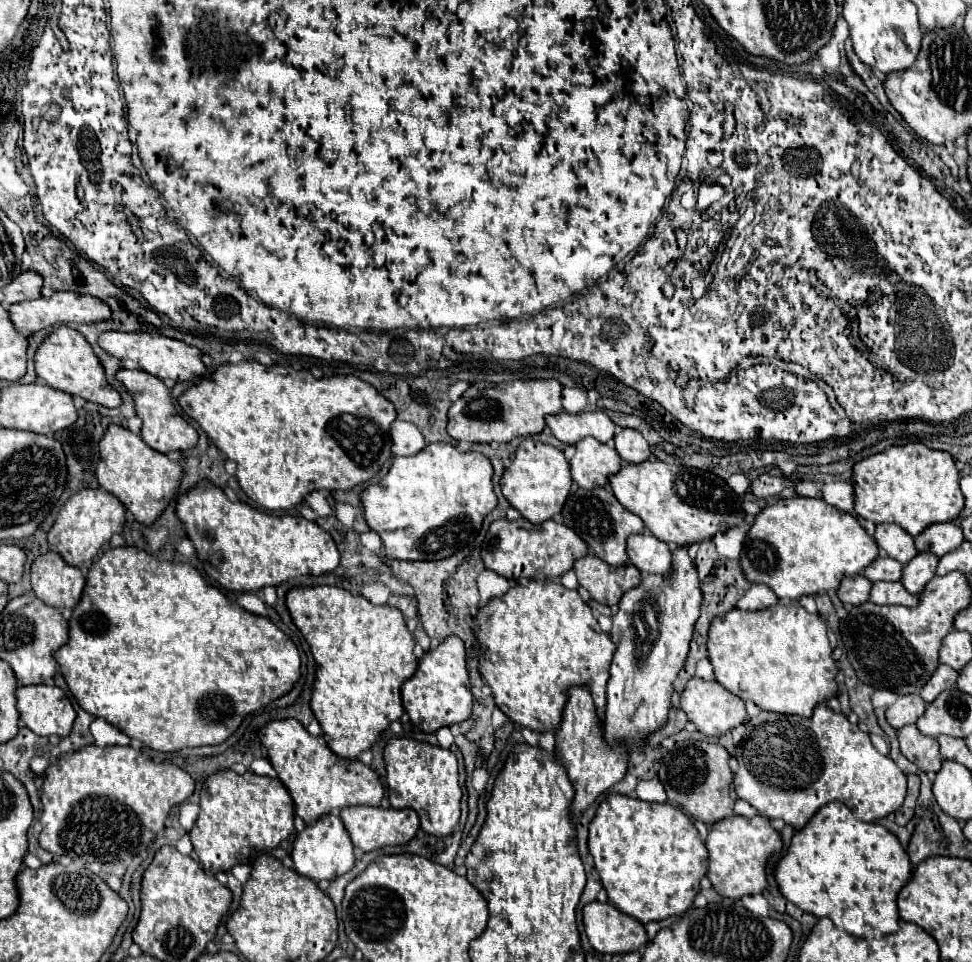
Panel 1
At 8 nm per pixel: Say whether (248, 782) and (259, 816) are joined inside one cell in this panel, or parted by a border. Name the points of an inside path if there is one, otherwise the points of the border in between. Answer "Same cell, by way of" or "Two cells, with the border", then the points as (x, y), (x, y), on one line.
Same cell, by way of (250, 805)

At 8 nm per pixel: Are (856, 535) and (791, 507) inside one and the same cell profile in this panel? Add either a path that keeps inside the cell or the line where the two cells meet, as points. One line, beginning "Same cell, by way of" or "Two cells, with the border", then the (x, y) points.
Same cell, by way of (798, 509)

